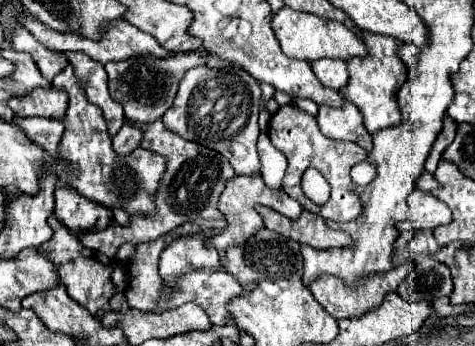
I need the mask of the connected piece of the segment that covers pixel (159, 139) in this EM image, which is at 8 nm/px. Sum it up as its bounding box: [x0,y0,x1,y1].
[78,119,236,257]

